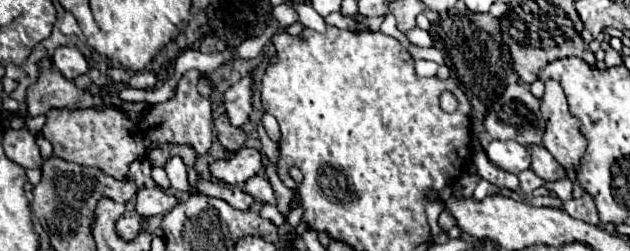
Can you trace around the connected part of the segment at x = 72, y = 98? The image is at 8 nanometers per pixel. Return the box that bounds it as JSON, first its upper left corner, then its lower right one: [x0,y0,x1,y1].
[28,59,112,117]

